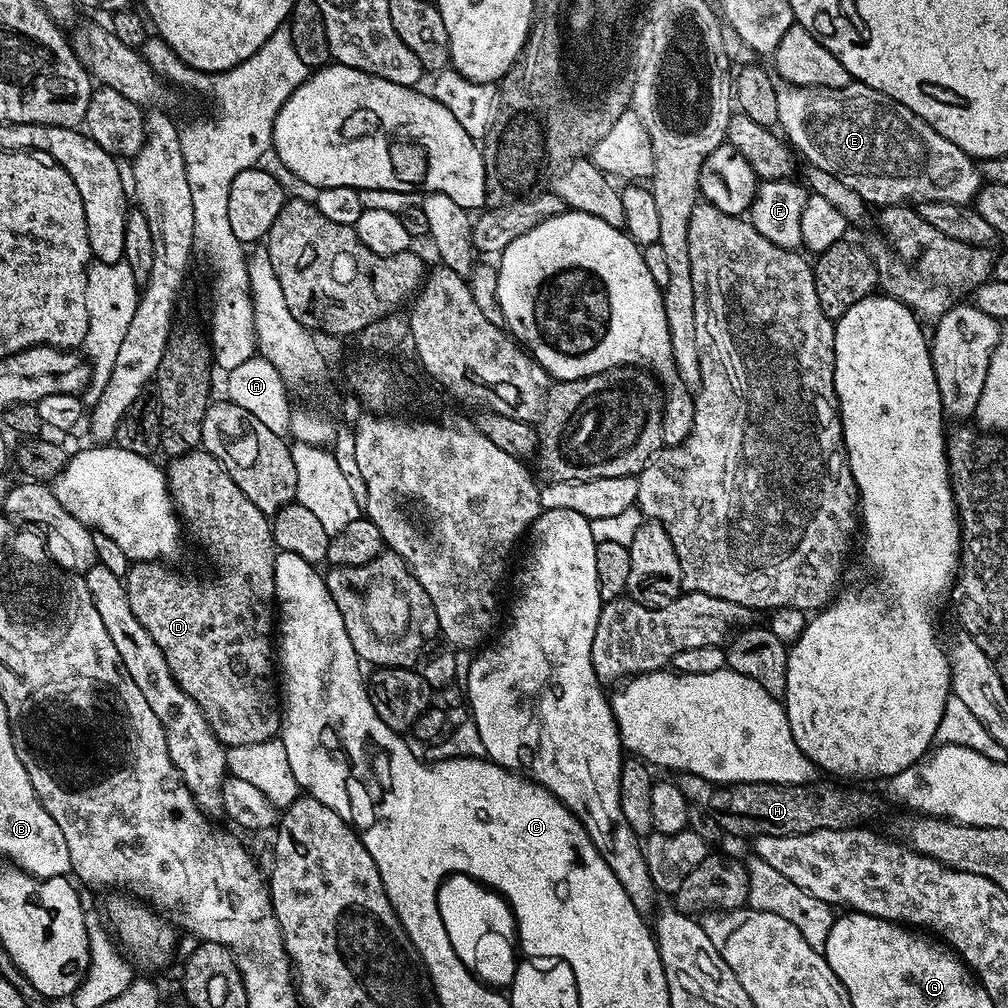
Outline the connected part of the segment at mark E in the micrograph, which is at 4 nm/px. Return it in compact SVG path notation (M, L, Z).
M780 82L777 83L776 93L778 94L778 124L779 127L784 127L782 132L789 145L791 145L801 157L804 155L806 158L805 161L807 161L809 165L818 167L821 170L826 170L826 172L832 174L834 178L838 178L839 182L845 183L851 190L857 191L868 206L873 206L873 204L876 204L875 206L900 206L905 202L927 202L929 200L968 206L975 201L976 193L979 192L982 187L982 177L977 168L977 161L973 159L973 157L966 155L958 146L954 146L954 142L950 142L950 138L942 138L942 134L938 134L925 120L918 118L914 114L914 110L902 106L894 98L890 98L870 86L859 82L850 82L845 88L803 88L797 84Z

